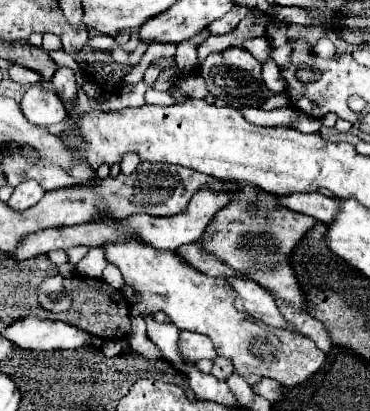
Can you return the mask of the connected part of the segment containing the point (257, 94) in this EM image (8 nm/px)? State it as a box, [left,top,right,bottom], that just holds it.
[200,47,268,109]

